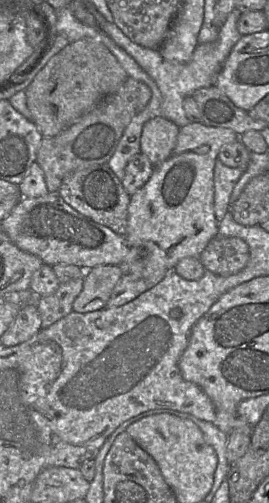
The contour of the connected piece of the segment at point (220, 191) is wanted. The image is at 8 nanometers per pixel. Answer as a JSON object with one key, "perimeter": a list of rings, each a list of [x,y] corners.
{"perimeter":[[[216,159],[213,176],[214,214],[218,223],[229,211],[231,193],[244,172],[243,168],[230,168]]]}

